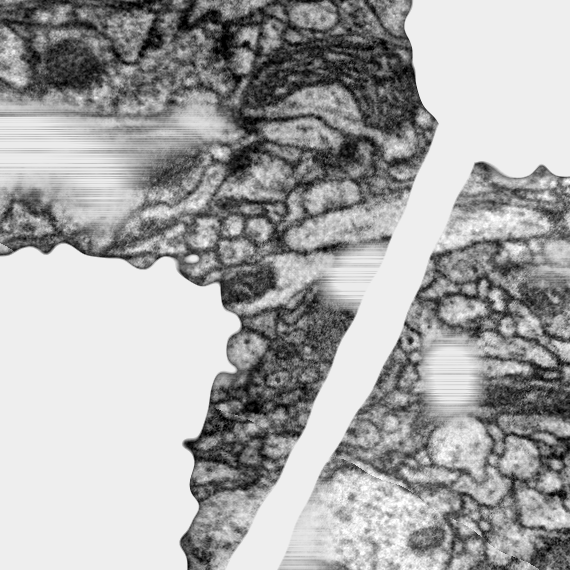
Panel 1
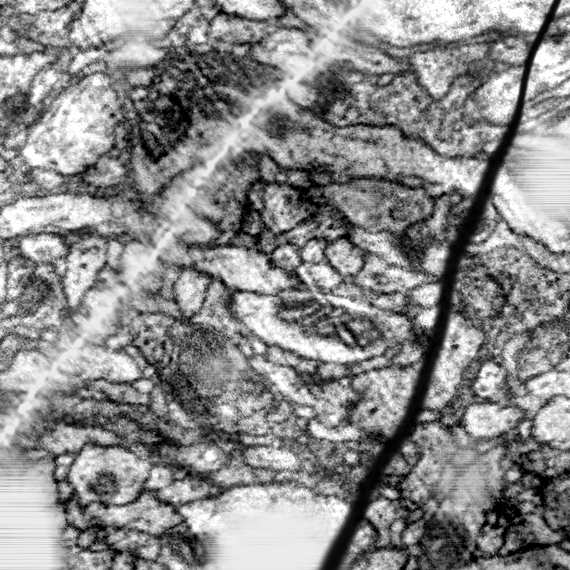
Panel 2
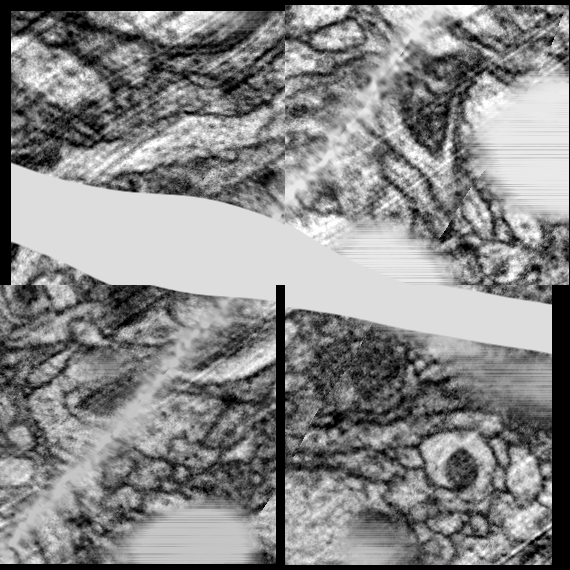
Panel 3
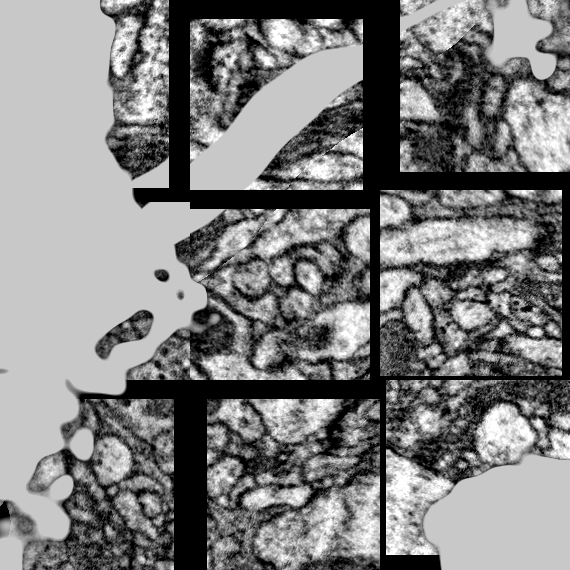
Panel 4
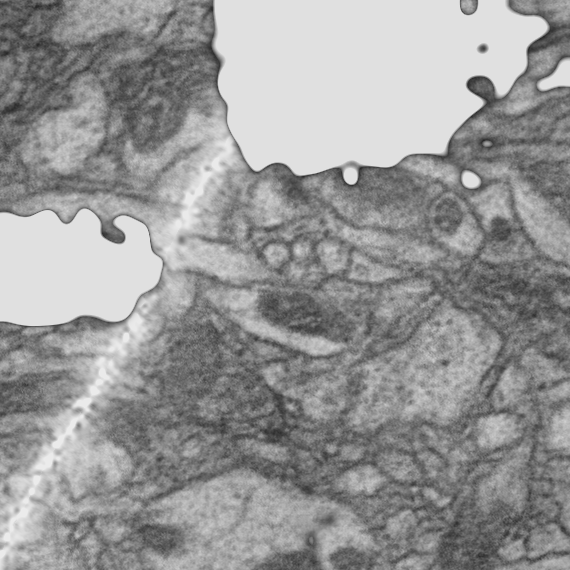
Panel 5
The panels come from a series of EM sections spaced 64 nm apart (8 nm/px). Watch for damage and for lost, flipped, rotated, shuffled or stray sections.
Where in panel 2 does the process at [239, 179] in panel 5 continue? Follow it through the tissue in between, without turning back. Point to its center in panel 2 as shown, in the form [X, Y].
[254, 199]

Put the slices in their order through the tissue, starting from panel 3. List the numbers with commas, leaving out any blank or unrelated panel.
3, 2, 5, 1, 4

